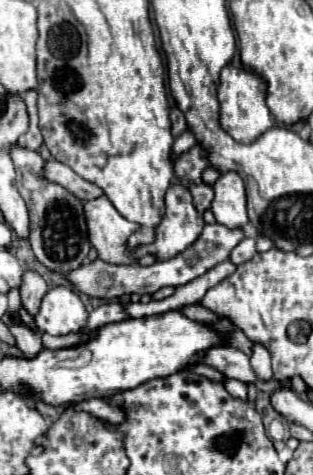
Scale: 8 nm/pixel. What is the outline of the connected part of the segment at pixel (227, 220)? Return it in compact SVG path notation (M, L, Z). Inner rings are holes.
M238 172L222 174L214 184L214 200L212 212L218 224L228 228L242 228L248 224L246 214L246 182Z

